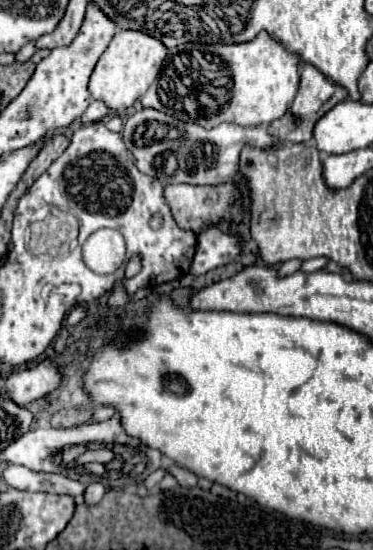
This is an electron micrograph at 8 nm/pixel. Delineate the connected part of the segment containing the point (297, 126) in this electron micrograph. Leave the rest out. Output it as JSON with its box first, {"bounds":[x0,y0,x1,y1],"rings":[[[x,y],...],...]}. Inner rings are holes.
{"bounds":[269,64,347,142],"rings":[[[303,64],[301,66],[301,82],[299,82],[299,90],[297,96],[291,104],[291,108],[285,112],[285,116],[281,120],[275,120],[269,124],[269,134],[275,136],[281,142],[309,142],[313,138],[313,124],[329,110],[333,108],[333,104],[341,102],[347,98],[345,88],[333,84],[331,80],[325,80],[325,76],[321,76],[321,72],[317,72],[317,68],[313,68],[311,64]]]}

